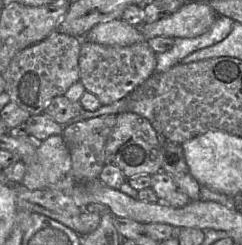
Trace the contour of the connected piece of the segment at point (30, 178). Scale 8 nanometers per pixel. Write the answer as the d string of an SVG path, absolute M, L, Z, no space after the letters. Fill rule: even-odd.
M62 135L37 142L35 162L26 166L21 182L29 190L49 189L71 172L71 155Z

